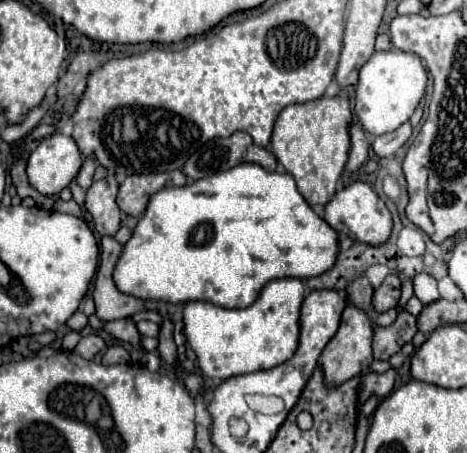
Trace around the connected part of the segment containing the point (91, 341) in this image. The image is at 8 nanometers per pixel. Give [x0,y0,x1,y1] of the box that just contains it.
[74,334,106,360]

